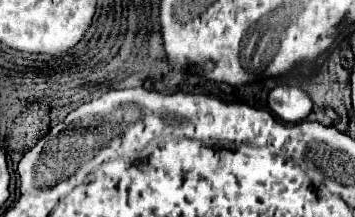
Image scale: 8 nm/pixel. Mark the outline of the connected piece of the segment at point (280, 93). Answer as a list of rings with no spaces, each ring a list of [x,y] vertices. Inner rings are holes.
[[[275,87],[267,101],[271,111],[287,123],[303,121],[313,111],[313,99],[299,87]]]

